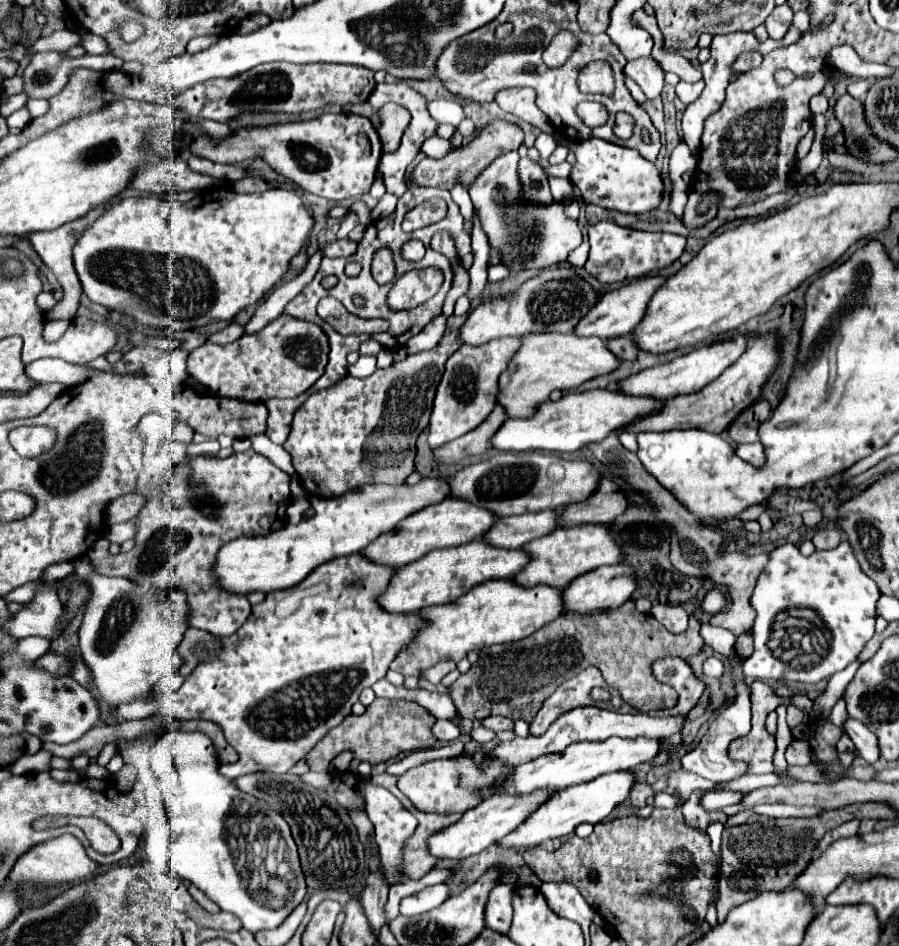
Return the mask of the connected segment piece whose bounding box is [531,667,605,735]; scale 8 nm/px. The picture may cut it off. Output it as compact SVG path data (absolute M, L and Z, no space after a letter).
M587 667L585 671L581 671L577 677L561 683L557 687L557 691L543 703L543 707L539 709L539 713L535 715L533 723L531 723L531 733L533 735L541 735L543 731L549 729L549 725L567 709L575 709L581 705L591 705L589 699L589 691L593 687L605 687L605 679L599 673L599 669L595 667Z

